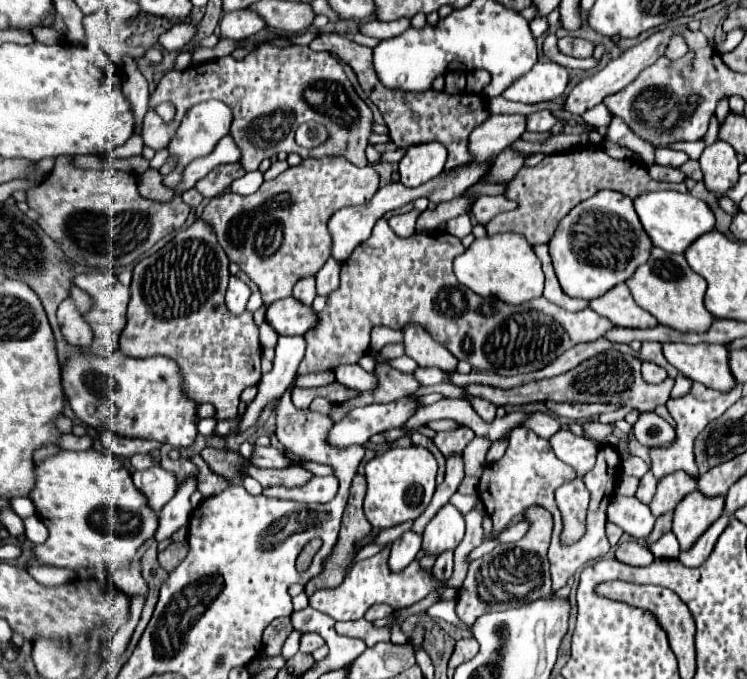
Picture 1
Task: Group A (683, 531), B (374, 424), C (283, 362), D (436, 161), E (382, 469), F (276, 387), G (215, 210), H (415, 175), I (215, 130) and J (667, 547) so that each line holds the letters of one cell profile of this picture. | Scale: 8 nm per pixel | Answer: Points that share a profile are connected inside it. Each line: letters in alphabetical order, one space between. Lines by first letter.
A
B
C F
D H
E
G
I
J

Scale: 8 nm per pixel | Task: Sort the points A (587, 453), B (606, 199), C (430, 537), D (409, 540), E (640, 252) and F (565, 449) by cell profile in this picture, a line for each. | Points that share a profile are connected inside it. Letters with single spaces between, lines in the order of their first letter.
A F
B E
C
D

